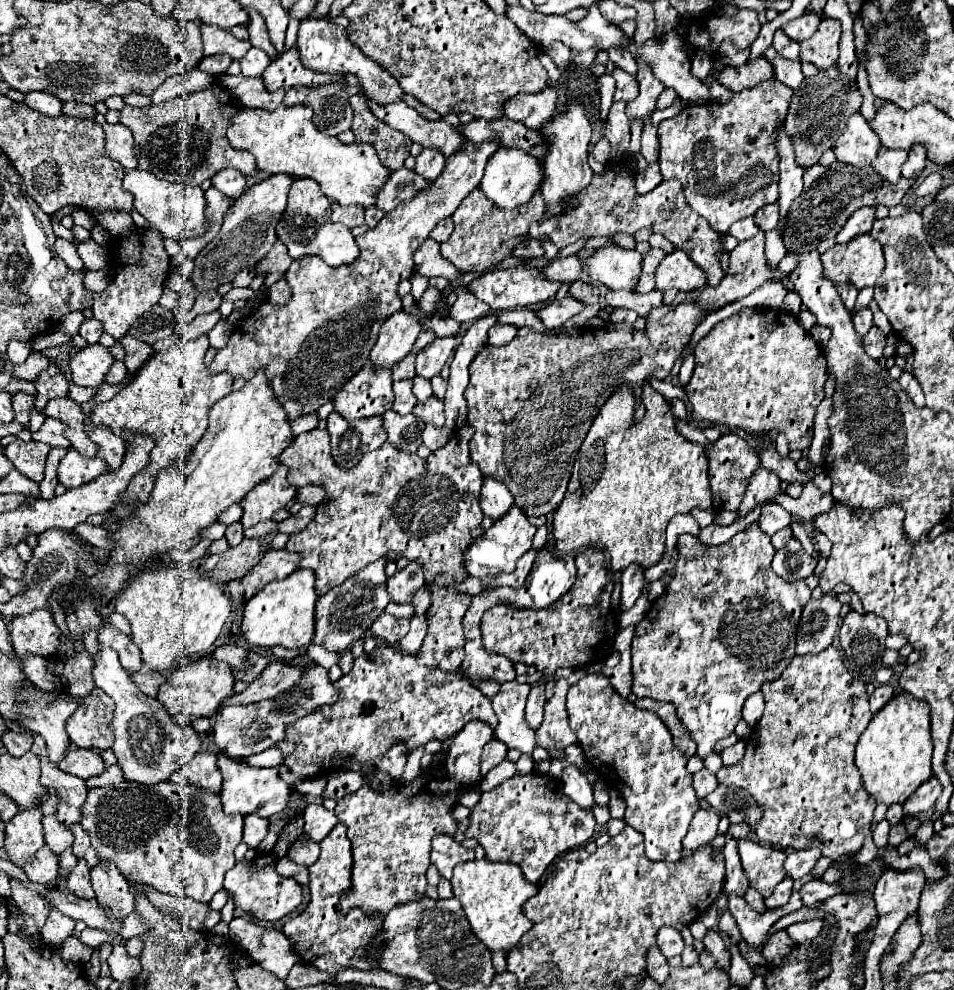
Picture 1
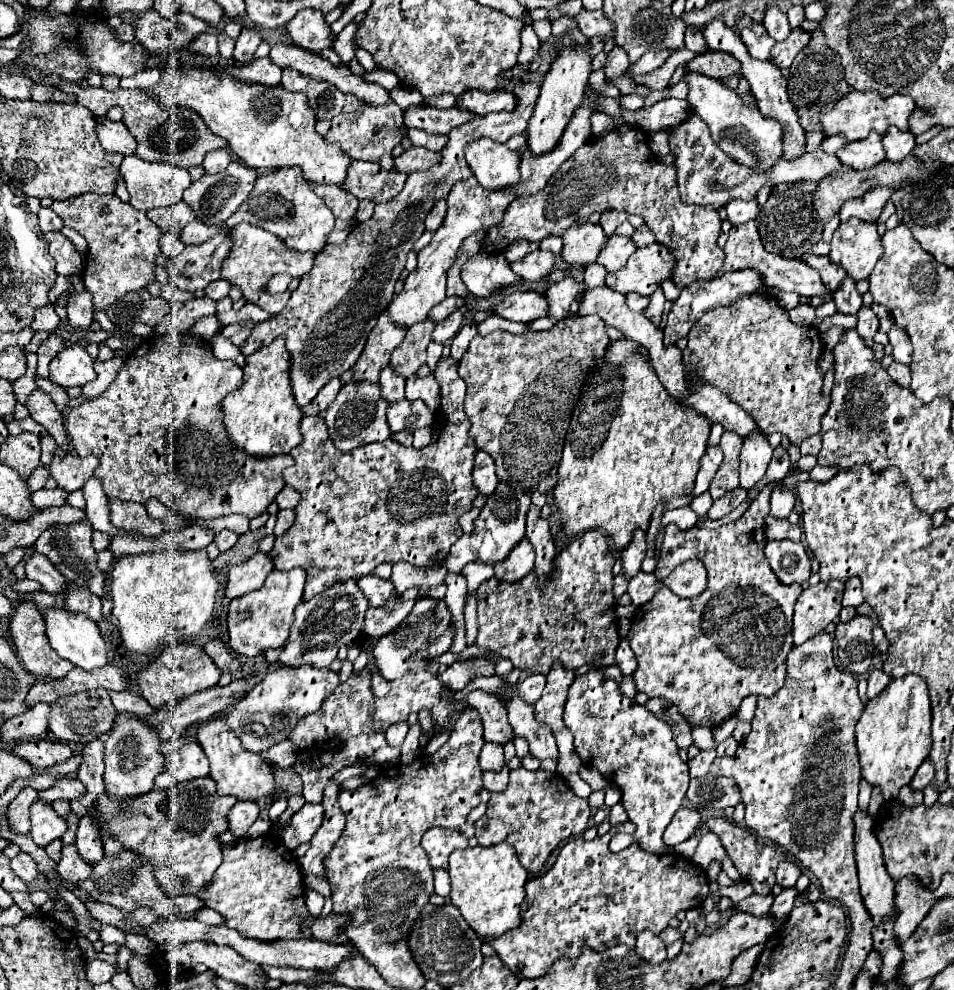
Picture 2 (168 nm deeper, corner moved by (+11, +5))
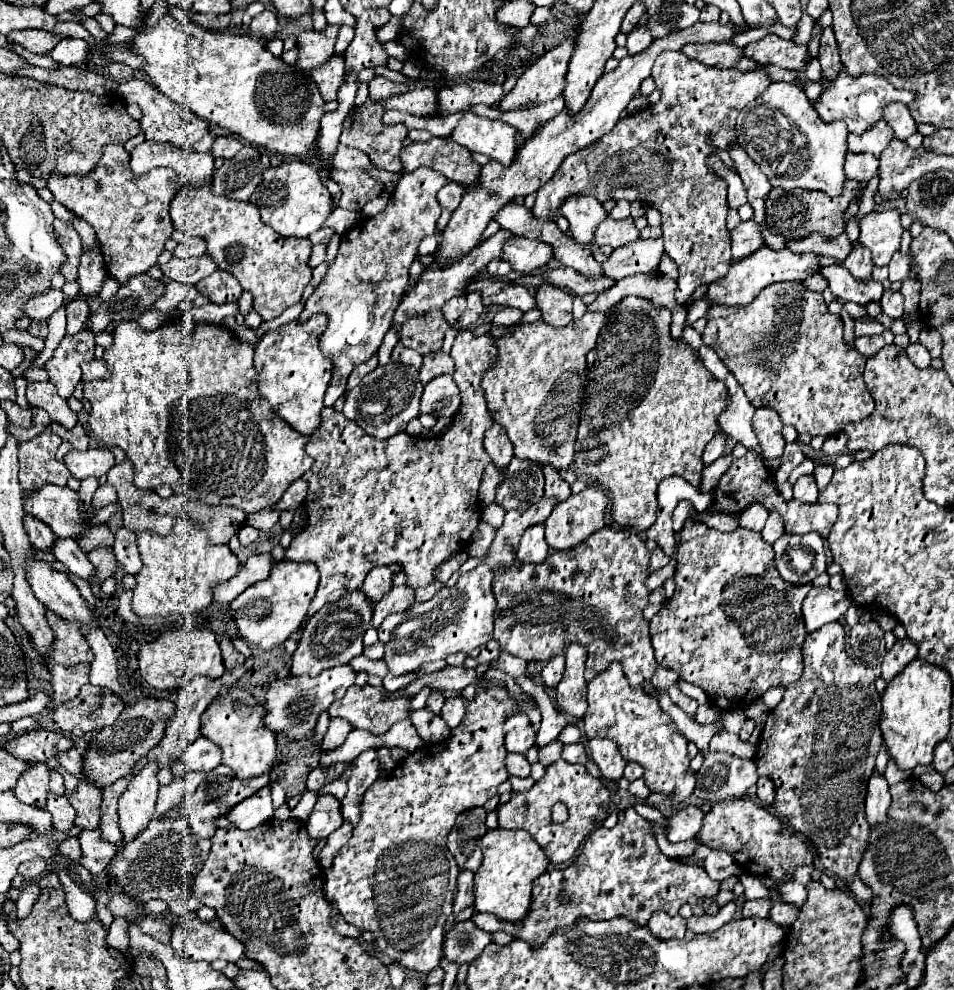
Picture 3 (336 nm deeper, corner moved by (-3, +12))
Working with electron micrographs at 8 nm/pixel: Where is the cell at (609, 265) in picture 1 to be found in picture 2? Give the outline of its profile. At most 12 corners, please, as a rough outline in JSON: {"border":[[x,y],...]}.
{"border":[[573,223],[561,255],[569,265],[597,261],[607,235],[601,225]]}

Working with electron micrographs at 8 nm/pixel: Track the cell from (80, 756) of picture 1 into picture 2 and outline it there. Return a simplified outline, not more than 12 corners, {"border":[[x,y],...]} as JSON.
{"border":[[29,741],[13,749],[33,767],[73,757],[67,743]]}

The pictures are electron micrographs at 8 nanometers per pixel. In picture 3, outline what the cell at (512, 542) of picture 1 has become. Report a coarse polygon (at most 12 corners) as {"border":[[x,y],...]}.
{"border":[[513,458],[495,502],[527,510],[543,496],[539,462]]}

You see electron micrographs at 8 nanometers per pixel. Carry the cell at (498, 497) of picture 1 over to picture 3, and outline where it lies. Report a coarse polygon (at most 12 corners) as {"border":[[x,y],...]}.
{"border":[[503,426],[485,432],[483,446],[503,470],[513,458],[513,444]]}

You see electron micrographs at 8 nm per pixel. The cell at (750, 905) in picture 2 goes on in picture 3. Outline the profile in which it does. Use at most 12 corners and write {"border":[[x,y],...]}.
{"border":[[747,900],[743,918],[767,918],[771,900]]}

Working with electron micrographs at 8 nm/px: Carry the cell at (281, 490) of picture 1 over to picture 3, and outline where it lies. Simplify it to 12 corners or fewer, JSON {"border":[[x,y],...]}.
{"border":[[115,328],[83,386],[137,488],[247,514],[311,468],[253,348]]}

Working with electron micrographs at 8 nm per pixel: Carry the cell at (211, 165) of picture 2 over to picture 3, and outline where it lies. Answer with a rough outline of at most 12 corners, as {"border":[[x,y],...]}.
{"border":[[217,134],[215,158],[233,158],[243,148],[237,136]]}

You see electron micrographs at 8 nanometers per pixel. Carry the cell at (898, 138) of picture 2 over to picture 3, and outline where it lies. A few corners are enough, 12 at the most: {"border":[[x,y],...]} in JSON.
{"border":[[901,102],[883,108],[883,120],[895,138],[907,140],[917,132],[909,108]]}

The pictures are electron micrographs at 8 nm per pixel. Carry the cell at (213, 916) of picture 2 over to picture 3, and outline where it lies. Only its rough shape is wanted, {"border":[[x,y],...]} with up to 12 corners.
{"border":[[201,906],[179,922],[171,946],[179,956],[235,962],[245,946]]}

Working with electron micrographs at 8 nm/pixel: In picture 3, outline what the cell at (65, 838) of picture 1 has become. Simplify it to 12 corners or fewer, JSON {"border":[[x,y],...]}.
{"border":[[49,794],[47,810],[53,826],[69,830],[75,808],[65,796]]}

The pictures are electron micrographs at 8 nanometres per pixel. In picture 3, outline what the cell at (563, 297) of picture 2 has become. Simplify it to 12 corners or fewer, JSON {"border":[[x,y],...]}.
{"border":[[543,284],[535,290],[535,308],[543,322],[565,326],[573,294]]}

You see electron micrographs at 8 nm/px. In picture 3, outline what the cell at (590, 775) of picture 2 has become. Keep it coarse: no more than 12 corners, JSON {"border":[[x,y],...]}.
{"border":[[591,738],[589,752],[609,780],[623,776],[627,760],[609,738]]}

